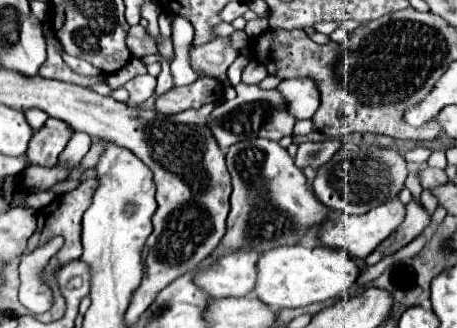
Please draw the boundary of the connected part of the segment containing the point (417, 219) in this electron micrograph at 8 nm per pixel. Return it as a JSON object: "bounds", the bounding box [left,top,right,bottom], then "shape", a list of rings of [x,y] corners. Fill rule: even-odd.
{"bounds":[366,201,430,265],"shape":[[[410,201],[406,205],[406,217],[402,221],[402,225],[398,227],[398,231],[394,231],[388,239],[382,241],[382,245],[378,245],[368,257],[366,257],[366,265],[376,265],[382,257],[394,253],[396,249],[404,247],[406,243],[410,243],[416,235],[420,235],[430,223],[430,215],[422,209],[422,205]],[[394,249],[394,251],[390,251]]]}

